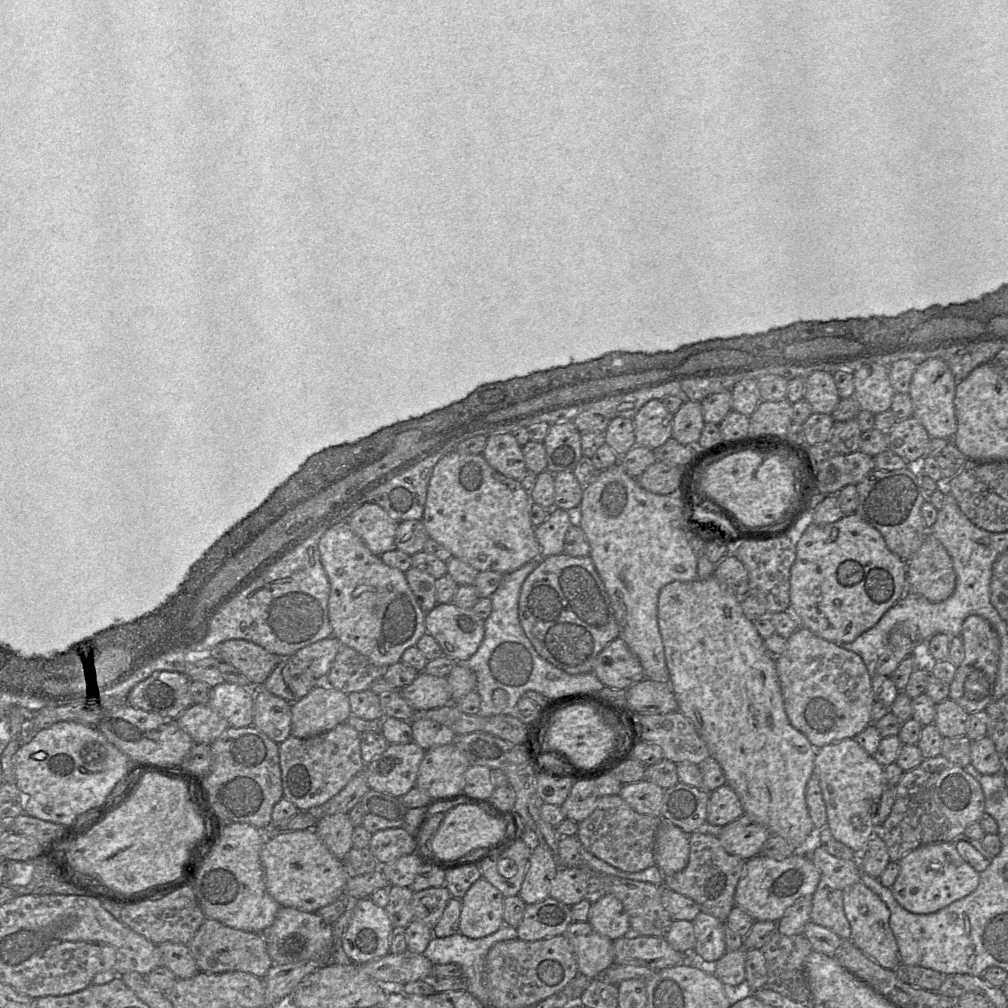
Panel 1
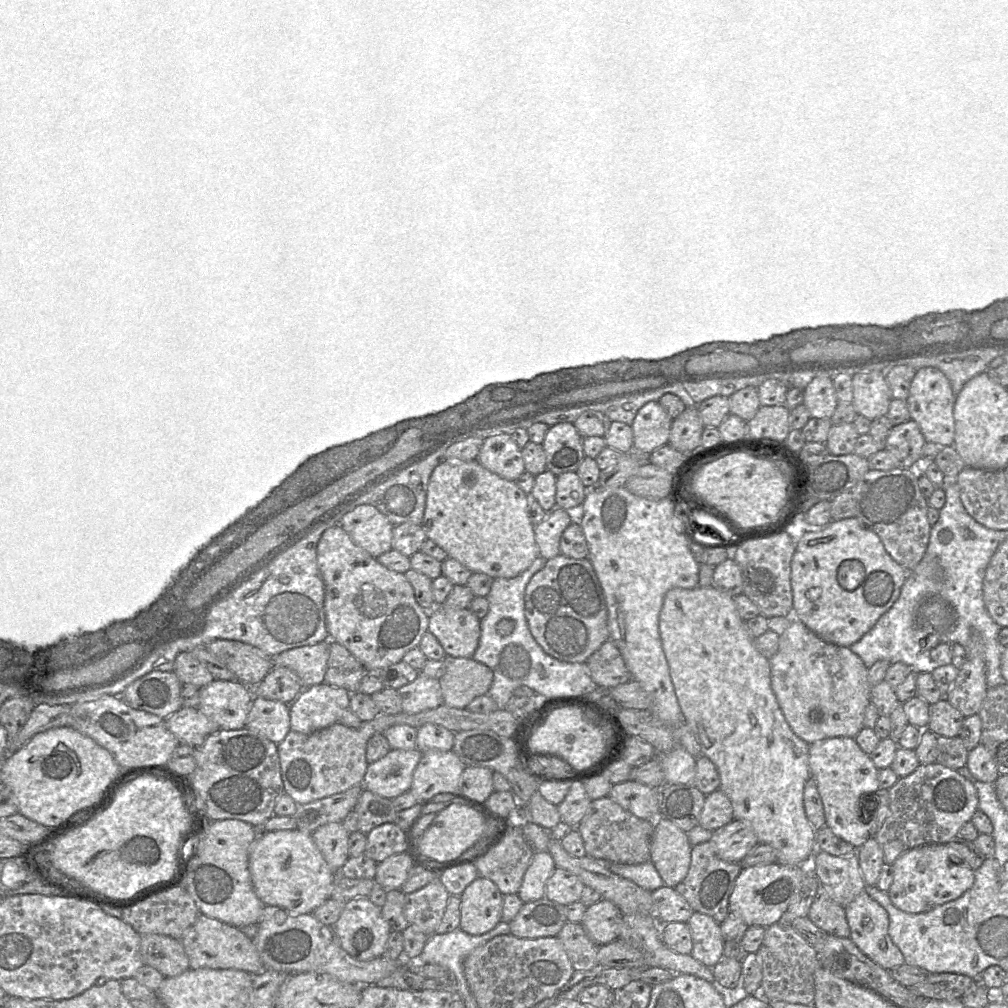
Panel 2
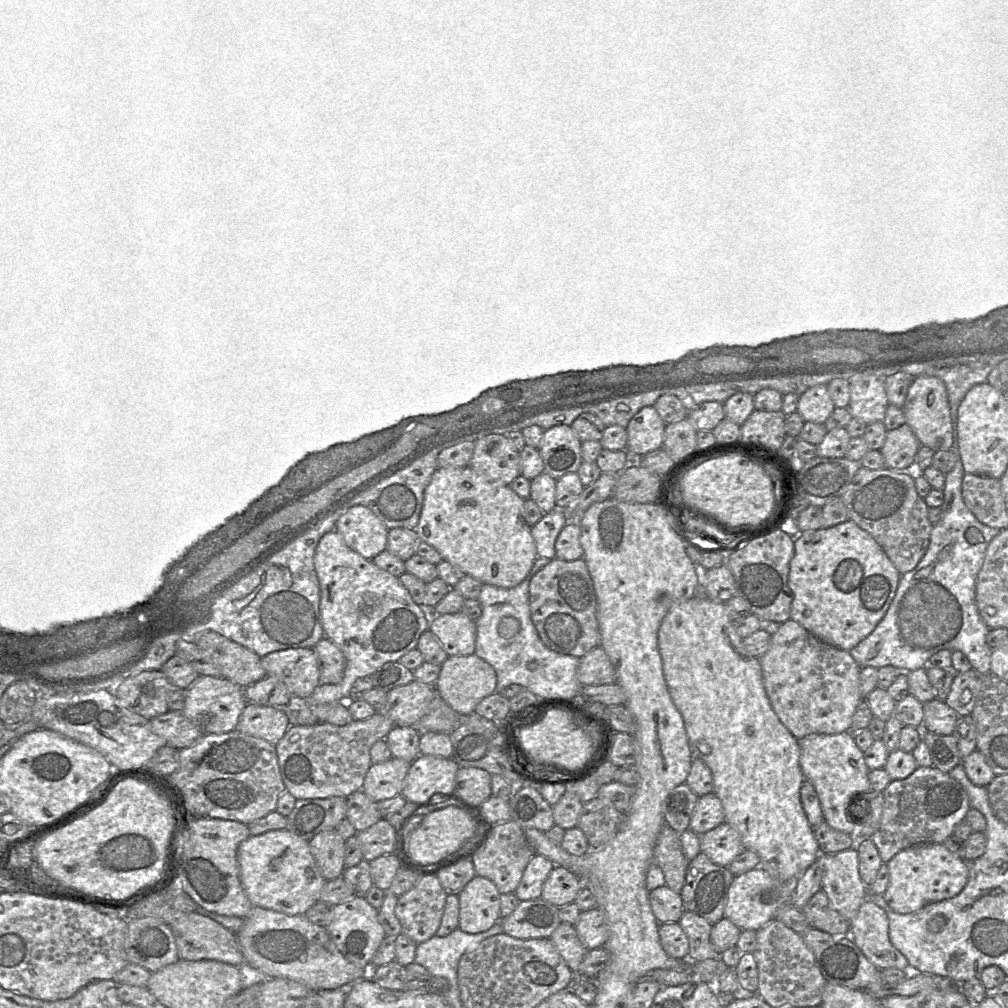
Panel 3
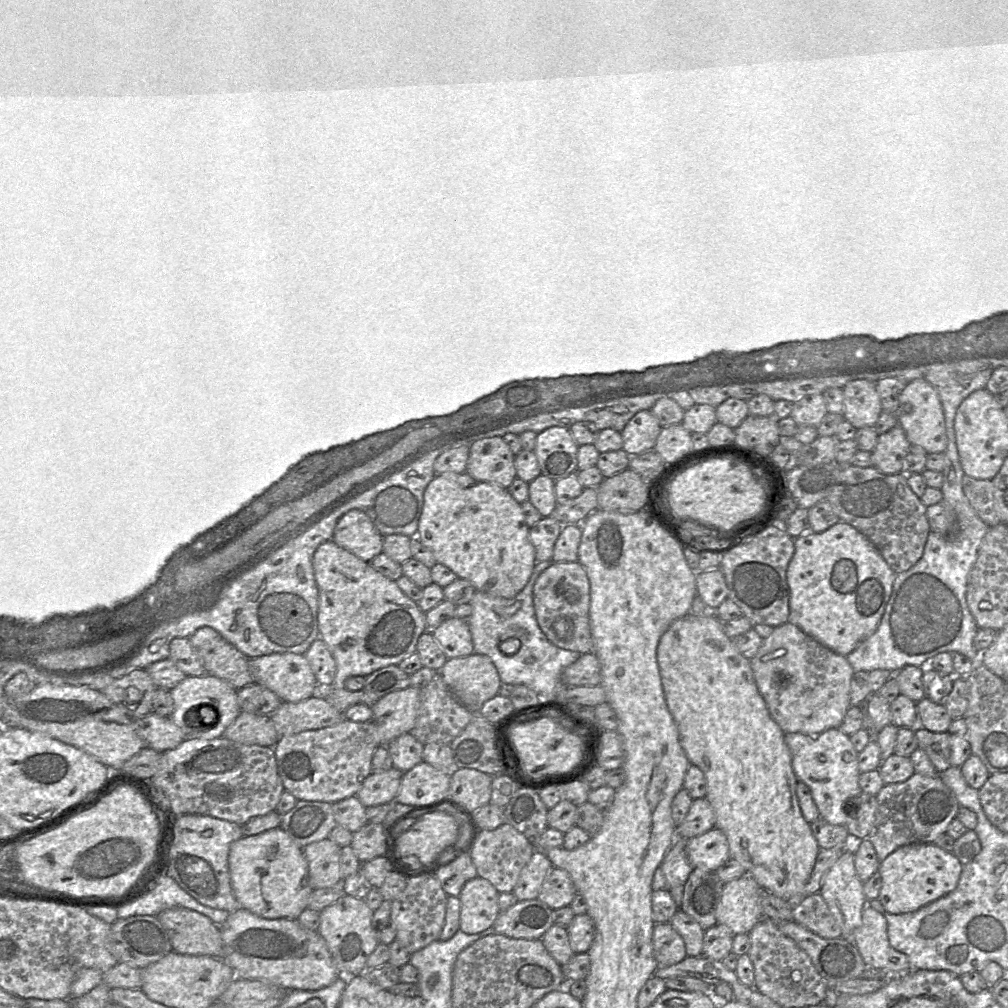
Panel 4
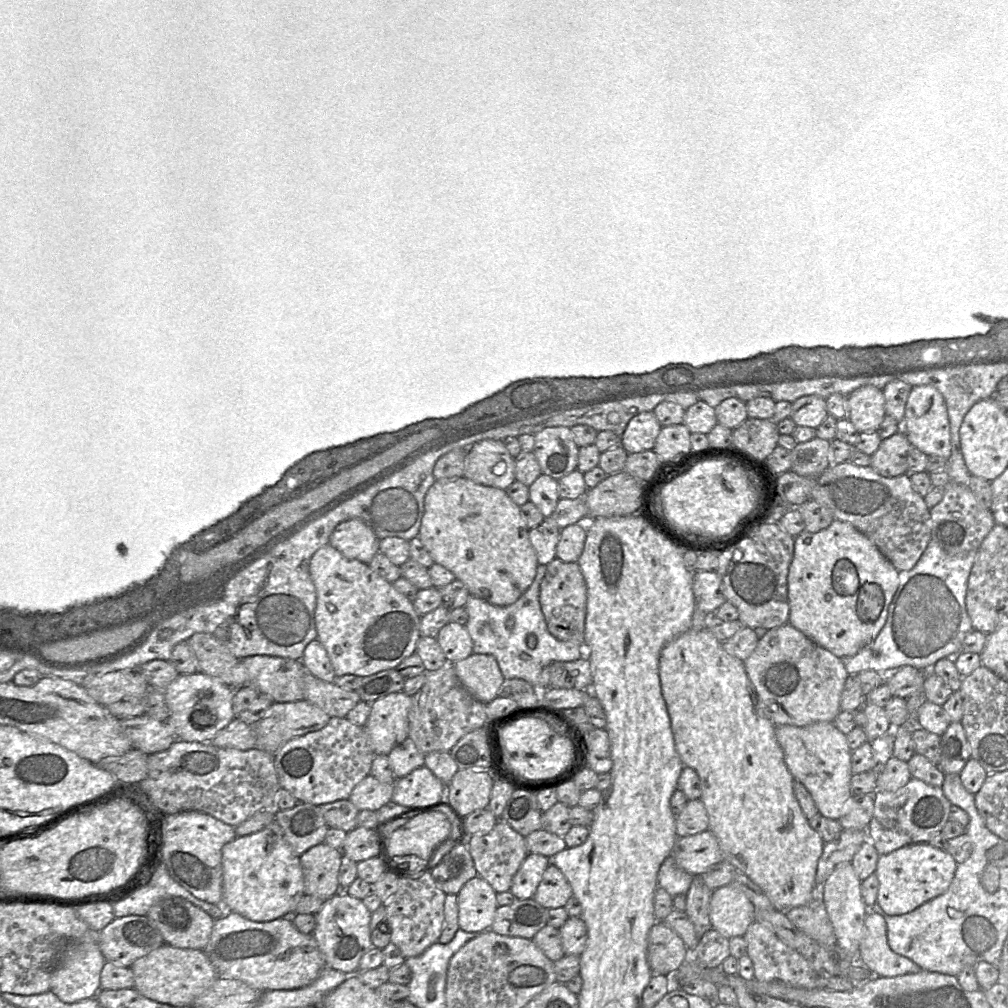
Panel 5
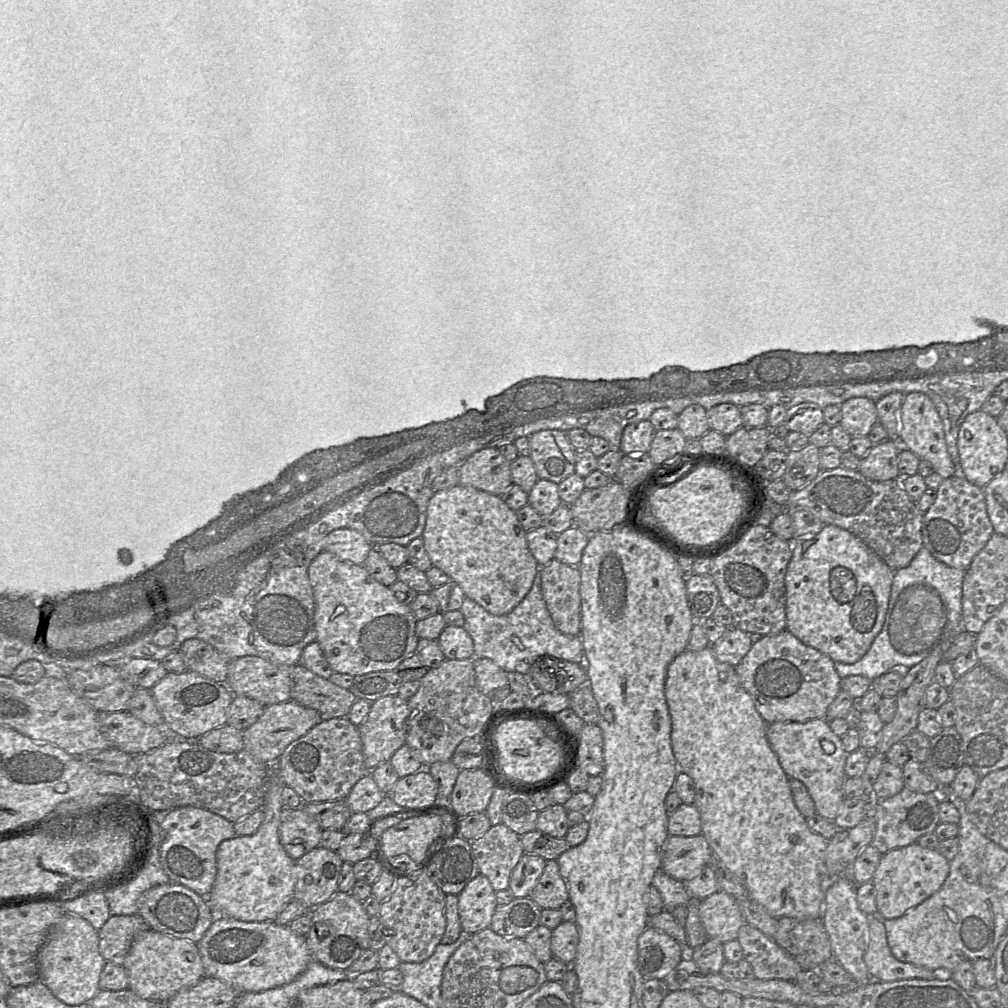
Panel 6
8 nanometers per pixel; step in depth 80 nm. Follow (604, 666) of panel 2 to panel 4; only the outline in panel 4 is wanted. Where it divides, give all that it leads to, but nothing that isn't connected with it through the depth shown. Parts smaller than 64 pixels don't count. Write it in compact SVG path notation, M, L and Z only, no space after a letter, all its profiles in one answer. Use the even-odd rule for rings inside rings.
M593 651L581 654L578 660L562 671L561 680L565 686L600 685L600 663L596 654Z

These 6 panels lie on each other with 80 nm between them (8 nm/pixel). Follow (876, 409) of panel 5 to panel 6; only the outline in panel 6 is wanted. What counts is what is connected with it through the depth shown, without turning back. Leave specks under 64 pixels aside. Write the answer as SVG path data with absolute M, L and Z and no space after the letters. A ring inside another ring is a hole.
M854 397L841 404L840 425L852 438L867 437L877 423L876 403L866 397Z

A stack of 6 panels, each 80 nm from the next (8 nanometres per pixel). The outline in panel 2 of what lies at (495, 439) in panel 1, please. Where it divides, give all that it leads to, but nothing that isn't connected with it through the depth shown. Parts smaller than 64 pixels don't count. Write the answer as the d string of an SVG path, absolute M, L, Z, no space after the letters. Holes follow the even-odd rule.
M507 434L485 439L475 460L487 470L509 481L517 480L526 471L522 449Z

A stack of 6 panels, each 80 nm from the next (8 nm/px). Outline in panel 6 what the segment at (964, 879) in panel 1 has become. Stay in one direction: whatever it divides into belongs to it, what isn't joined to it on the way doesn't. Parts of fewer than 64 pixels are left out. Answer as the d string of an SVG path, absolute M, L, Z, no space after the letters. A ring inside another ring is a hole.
M918 843L896 848L881 856L875 870L872 882L876 890L876 909L886 919L895 919L903 916L910 909L936 893L945 882L950 871L950 861L935 849L924 848Z

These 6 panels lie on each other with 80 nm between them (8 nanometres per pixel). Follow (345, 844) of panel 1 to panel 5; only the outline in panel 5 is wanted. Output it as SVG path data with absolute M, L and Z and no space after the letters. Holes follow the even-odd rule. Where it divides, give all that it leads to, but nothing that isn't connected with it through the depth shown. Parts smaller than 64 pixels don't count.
M324 842L309 848L300 856L306 895L327 900L341 891L338 873L342 856L341 849Z

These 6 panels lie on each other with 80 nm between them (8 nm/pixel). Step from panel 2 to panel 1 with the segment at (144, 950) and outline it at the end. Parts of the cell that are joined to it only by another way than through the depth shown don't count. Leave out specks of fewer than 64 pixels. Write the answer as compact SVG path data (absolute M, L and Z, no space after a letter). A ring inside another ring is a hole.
M162 942L157 945L162 957L162 965L170 969L178 979L189 979L199 969L187 945Z

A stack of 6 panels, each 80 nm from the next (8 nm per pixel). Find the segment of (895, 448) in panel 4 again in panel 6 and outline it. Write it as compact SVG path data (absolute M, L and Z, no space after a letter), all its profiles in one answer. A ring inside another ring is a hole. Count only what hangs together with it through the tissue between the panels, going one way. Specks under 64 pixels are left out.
M890 439L872 446L860 460L859 473L876 482L899 479L898 454L901 448L898 441Z

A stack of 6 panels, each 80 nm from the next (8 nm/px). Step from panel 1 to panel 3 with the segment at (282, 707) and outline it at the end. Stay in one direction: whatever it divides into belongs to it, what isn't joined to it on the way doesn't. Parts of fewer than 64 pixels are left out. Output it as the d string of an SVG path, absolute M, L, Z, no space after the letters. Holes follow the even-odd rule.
M248 703L239 718L236 730L276 745L289 727L289 711L286 708Z

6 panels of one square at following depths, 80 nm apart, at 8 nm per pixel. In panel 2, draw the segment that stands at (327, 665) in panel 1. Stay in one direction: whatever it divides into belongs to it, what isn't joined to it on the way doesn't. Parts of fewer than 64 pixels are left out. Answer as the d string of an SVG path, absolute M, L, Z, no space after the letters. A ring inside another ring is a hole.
M329 641L284 651L273 658L274 667L294 671L303 689L324 682L329 659Z

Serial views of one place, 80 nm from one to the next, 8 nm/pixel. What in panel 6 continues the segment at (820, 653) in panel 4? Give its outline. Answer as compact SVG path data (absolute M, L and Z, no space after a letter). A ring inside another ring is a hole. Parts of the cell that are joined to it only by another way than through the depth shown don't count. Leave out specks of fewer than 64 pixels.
M787 629L778 634L763 636L757 643L752 645L749 652L735 667L735 670L741 685L749 693L754 702L756 710L761 715L761 717L766 721L767 724L774 722L805 722L807 720L815 718L825 719L829 705L833 702L835 697L841 691L842 678L838 675L835 669L835 662L824 653L804 644L802 641L796 638L792 633L790 633Z

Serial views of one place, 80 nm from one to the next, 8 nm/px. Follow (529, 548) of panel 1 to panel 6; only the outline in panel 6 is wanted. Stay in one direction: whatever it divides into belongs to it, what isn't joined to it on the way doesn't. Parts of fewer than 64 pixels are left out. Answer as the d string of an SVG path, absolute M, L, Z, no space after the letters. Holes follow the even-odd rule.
M459 483L452 488L433 493L428 503L425 528L421 537L433 566L441 569L456 582L466 597L477 602L489 613L501 616L510 613L524 599L539 571L540 566L528 547L526 533L516 511L500 496Z

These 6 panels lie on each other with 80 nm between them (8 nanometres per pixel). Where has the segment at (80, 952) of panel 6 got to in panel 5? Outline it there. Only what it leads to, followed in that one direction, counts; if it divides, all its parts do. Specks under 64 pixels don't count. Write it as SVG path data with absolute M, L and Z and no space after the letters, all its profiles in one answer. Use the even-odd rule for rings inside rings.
M77 941L67 945L52 972L50 991L65 1003L95 998L101 990L101 972L105 963L99 944L95 941Z

